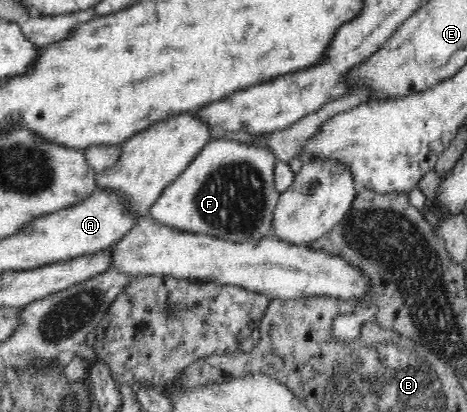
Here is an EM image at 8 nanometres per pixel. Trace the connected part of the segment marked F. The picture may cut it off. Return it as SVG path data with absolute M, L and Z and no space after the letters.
M226 135L212 139L191 160L149 208L156 223L176 231L210 235L222 240L260 240L271 232L271 215L278 202L274 184L276 157L264 146L252 146L245 138Z

